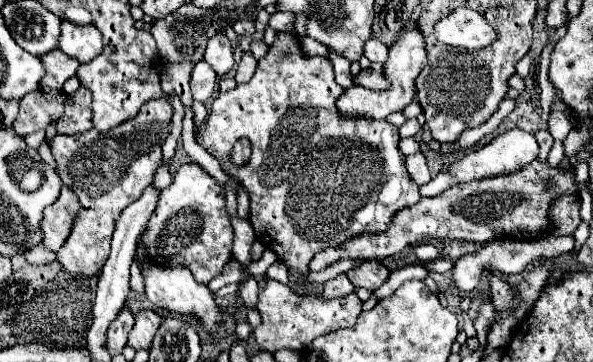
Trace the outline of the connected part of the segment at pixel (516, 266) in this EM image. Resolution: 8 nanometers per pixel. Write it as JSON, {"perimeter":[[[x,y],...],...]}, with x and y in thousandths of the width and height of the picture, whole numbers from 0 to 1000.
{"perimeter":[[[917,652],[917,657],[904,657],[904,669],[877,669],[877,663],[860,663],[860,657],[847,657],[847,663],[826,663],[820,669],[809,691],[782,702],[769,718],[766,729],[766,779],[776,801],[799,801],[806,790],[806,773],[816,751],[823,746],[840,746],[847,757],[874,757],[880,751],[890,729],[907,724],[907,718],[921,718],[921,713],[938,713],[944,702],[958,702],[968,685],[968,657],[965,652]]]}

